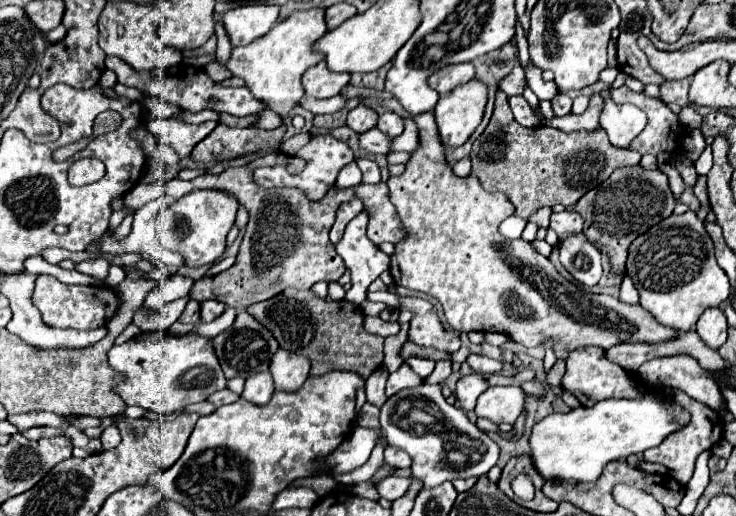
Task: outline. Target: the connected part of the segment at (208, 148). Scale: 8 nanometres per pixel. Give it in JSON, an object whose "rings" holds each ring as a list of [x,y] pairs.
{"rings":[[[219,124],[211,136],[201,140],[191,154],[197,162],[213,162],[213,160],[229,160],[243,154],[259,152],[277,146],[283,140],[285,124],[275,130],[263,130],[257,126],[251,128],[231,128]]]}

